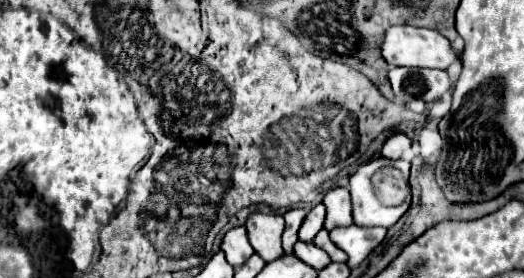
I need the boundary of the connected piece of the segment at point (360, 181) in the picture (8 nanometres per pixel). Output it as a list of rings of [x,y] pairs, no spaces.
[[[385,157],[371,159],[369,163],[363,163],[349,181],[349,191],[353,201],[353,221],[361,227],[377,227],[377,225],[391,227],[409,209],[409,195],[403,199],[401,205],[383,205],[375,195],[371,177],[377,169],[385,165],[397,165],[397,163]]]

